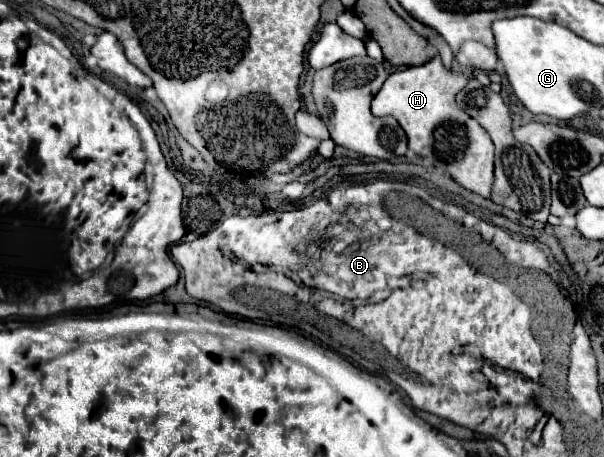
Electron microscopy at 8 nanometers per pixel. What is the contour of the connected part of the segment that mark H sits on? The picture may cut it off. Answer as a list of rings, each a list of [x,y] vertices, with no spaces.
[[[440,56],[424,66],[410,66],[388,76],[372,100],[374,116],[394,116],[408,136],[408,148],[430,158],[464,188],[490,198],[494,184],[494,144],[488,132],[456,104],[456,94],[468,84],[464,72],[446,70]]]

